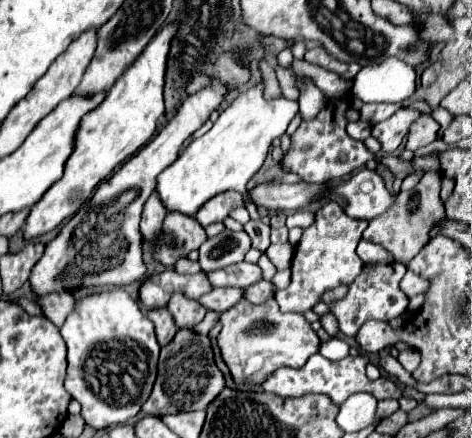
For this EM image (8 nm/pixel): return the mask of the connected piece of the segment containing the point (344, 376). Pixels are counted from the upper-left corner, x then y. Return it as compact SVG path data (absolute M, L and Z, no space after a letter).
M315 354L313 358L309 358L309 362L305 362L305 366L301 370L289 370L289 368L275 370L267 378L263 390L269 392L269 394L275 394L275 396L281 396L281 398L301 398L305 394L325 394L325 396L329 396L329 400L335 406L341 406L355 392L369 392L377 400L401 398L401 390L397 388L397 384L391 378L379 378L379 380L369 382L367 376L365 376L365 366L367 364L369 364L369 360L367 360L365 354L359 354L359 356L353 356L353 358L347 356L339 362L329 362L321 354Z

